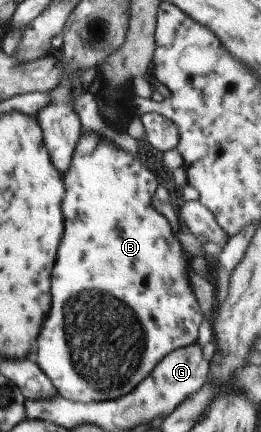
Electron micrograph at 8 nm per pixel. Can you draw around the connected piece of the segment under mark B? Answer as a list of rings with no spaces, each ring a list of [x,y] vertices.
[[[83,129],[70,168],[64,177],[64,185],[66,185],[66,195],[62,201],[62,213],[64,213],[66,229],[58,249],[58,269],[54,265],[54,271],[52,271],[52,309],[37,338],[33,359],[38,368],[50,379],[56,392],[66,400],[84,404],[116,400],[126,395],[128,391],[132,391],[144,377],[148,377],[166,355],[179,348],[196,344],[200,326],[209,318],[201,311],[200,303],[190,288],[188,278],[190,267],[185,257],[186,251],[173,235],[166,217],[154,208],[153,195],[159,187],[157,178],[138,160],[138,156],[133,157],[97,133]]]

